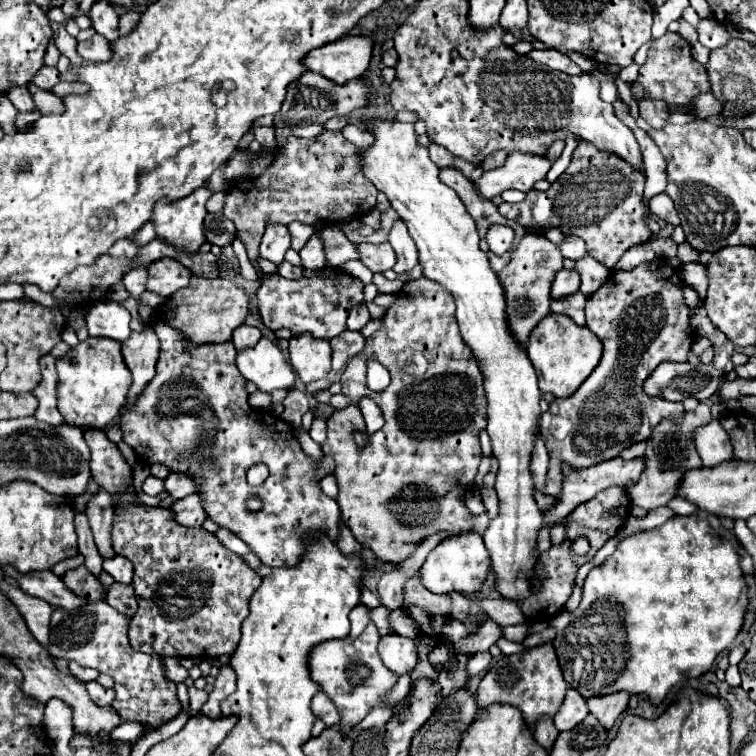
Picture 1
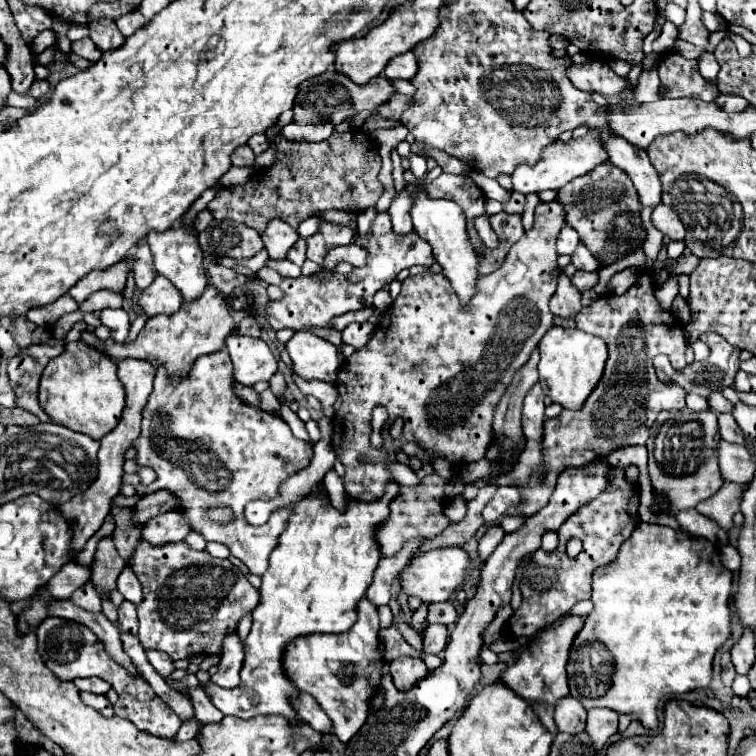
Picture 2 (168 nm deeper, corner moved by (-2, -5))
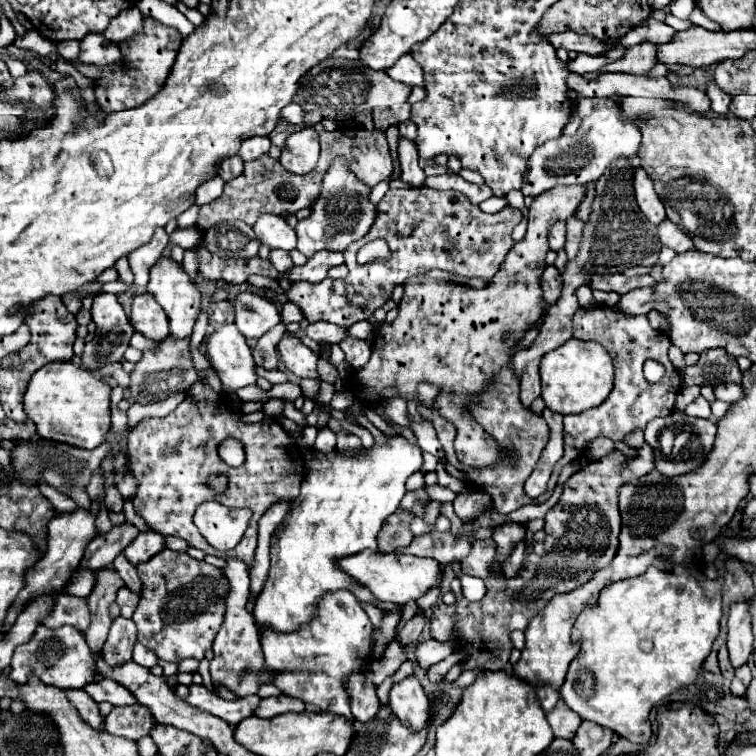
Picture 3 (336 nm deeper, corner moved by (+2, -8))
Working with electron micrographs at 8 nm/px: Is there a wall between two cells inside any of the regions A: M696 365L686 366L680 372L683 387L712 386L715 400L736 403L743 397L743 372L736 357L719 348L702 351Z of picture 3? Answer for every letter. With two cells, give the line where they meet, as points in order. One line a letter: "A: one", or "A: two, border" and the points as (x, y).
A: two, border (740, 384), (720, 382), (712, 386)

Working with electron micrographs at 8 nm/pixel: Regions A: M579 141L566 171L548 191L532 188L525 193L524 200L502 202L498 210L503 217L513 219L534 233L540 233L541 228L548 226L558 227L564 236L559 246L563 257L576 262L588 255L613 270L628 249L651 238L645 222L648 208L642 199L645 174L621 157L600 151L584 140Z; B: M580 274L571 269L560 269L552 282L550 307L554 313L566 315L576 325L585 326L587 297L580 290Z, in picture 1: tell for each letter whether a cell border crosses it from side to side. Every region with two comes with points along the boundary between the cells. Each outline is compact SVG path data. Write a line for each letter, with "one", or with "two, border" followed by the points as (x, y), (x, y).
A: two, border (564, 236), (566, 234), (578, 236), (584, 242), (588, 254)
B: two, border (578, 289), (576, 292), (552, 299)

